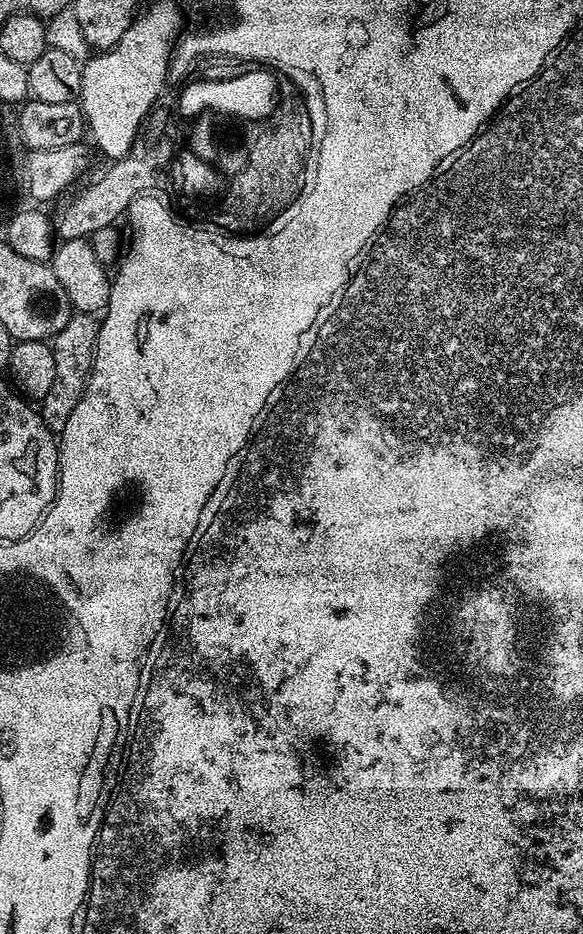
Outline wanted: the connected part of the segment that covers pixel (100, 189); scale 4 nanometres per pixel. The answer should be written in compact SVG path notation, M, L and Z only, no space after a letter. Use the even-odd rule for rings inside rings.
M153 115L141 127L140 133L136 136L135 142L130 150L122 157L119 157L108 168L108 173L101 178L97 184L81 190L80 194L69 204L68 209L58 220L58 236L61 241L70 239L82 239L91 237L93 232L102 230L102 226L113 226L116 219L123 217L132 205L132 201L140 196L143 191L150 190L156 180L164 172L162 166L166 163L173 163L172 140L168 137L168 128L160 116Z

